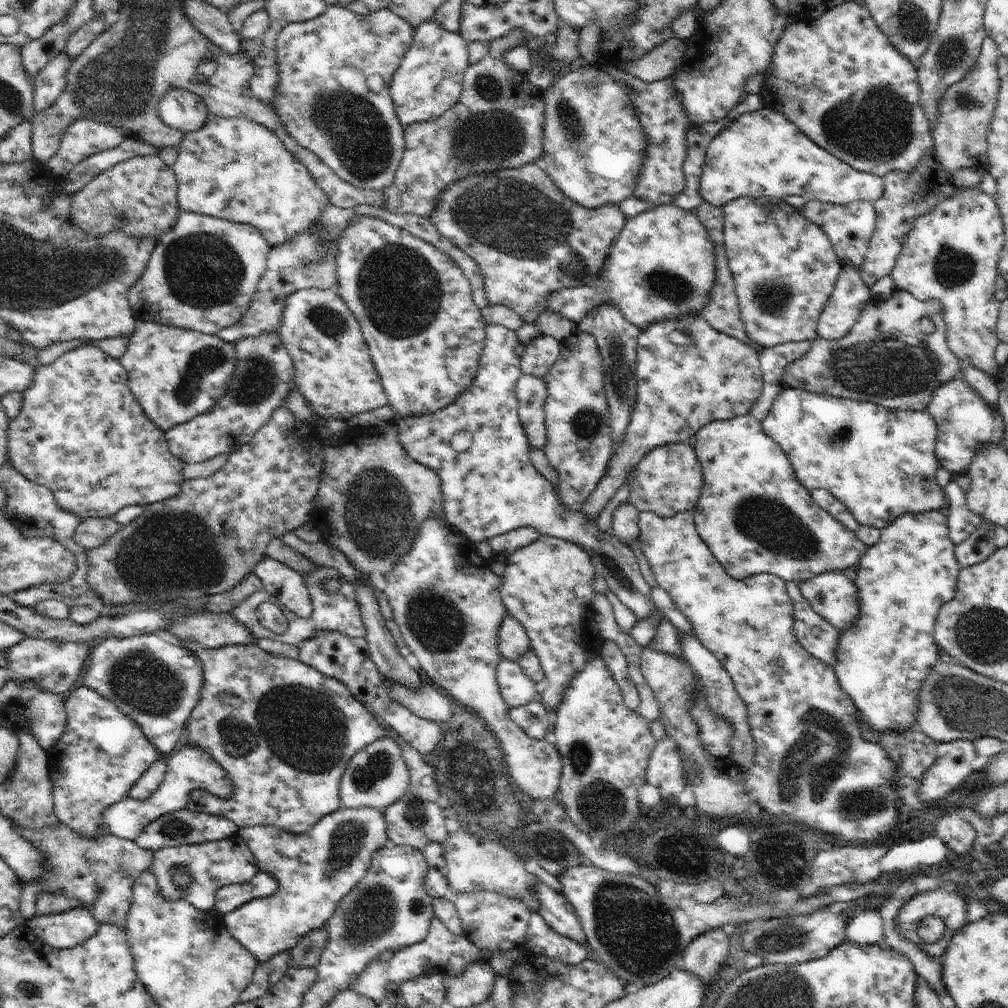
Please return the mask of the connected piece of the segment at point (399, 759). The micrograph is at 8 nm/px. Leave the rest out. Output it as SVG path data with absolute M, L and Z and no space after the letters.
M392 735L385 736L359 750L348 763L340 783L340 806L386 808L406 794L409 784L410 769L403 750L394 742Z

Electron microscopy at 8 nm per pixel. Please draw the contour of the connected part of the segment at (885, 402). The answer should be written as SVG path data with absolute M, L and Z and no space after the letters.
M897 290L886 301L872 299L862 310L850 333L842 339L815 339L809 352L784 368L782 382L785 387L792 389L854 401L868 401L891 411L919 411L928 408L930 399L939 386L961 376L962 366L968 365L958 360L948 348L945 339L944 304L936 299L921 301L908 291Z

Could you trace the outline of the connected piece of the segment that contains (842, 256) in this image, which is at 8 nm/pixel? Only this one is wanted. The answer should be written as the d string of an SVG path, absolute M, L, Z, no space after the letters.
M857 200L848 204L830 204L822 201L808 201L802 208L802 214L817 224L832 243L834 252L841 265L856 265L864 262L868 241L875 229L876 209L870 201Z

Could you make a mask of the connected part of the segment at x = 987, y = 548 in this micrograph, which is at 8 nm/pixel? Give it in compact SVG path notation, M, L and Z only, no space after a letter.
M984 519L966 541L955 546L955 557L962 569L985 561L997 549L995 528L990 519Z

